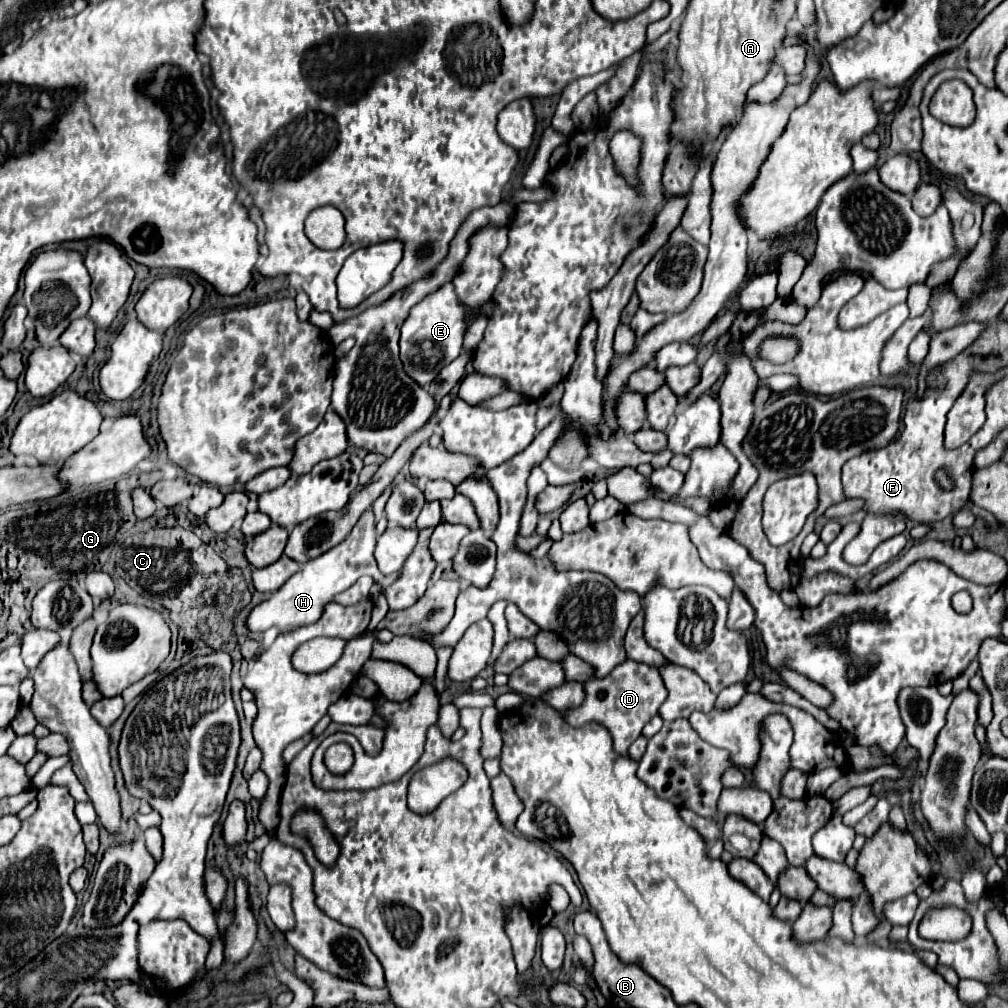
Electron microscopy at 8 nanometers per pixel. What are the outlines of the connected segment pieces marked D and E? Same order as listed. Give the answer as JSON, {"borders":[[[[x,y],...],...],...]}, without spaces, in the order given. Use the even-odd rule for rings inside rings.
{"borders":[[[[626,660],[618,664],[608,676],[594,678],[586,682],[586,704],[582,708],[574,708],[566,712],[568,724],[582,726],[586,722],[600,722],[604,724],[612,738],[614,738],[614,750],[620,754],[628,752],[628,746],[642,734],[644,724],[658,714],[660,704],[666,700],[668,692],[662,684],[662,676],[658,668]]],[[[444,284],[440,290],[426,296],[410,310],[410,316],[406,318],[400,336],[400,360],[406,374],[422,388],[428,388],[438,372],[462,352],[462,336],[468,328],[468,318],[470,316],[464,304],[458,300],[452,284]]]]}

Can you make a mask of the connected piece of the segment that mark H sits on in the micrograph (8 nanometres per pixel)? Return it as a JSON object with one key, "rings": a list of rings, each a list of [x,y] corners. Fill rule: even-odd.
{"rings":[[[372,510],[364,512],[362,520],[354,526],[352,534],[338,546],[334,546],[330,552],[324,552],[324,556],[318,556],[310,562],[306,562],[280,590],[276,590],[268,600],[254,606],[246,618],[246,628],[254,634],[266,632],[268,628],[278,628],[280,634],[294,632],[302,626],[310,626],[318,622],[324,614],[324,606],[334,600],[336,594],[348,590],[360,576],[368,574],[374,578],[375,583],[386,589],[396,581],[400,571],[389,576],[382,576],[378,570],[378,564],[374,560],[374,546],[376,546],[376,522]]]}

